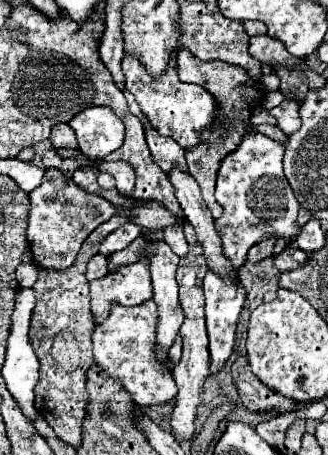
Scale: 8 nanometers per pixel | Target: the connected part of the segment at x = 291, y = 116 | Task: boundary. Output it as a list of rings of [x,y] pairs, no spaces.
[[[283,101],[279,107],[271,109],[269,111],[275,119],[277,119],[277,127],[283,131],[283,133],[293,133],[301,127],[301,119],[299,119],[299,103],[295,101]]]

